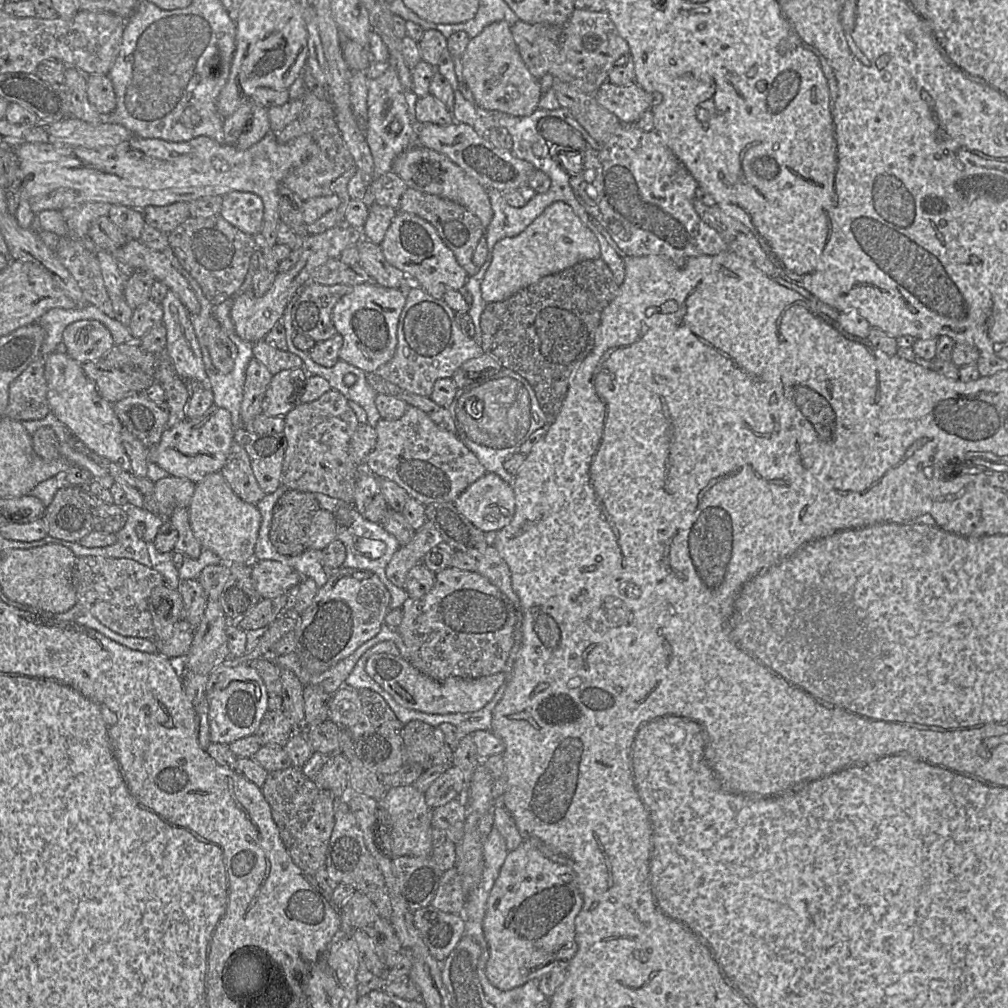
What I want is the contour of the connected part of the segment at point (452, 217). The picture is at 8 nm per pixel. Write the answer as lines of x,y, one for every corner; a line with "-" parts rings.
411,188
405,190
396,210
416,215
429,222
445,246
453,252
457,263
466,271
468,277
477,273
478,269
472,257
480,239
485,234
485,228
477,216
453,201

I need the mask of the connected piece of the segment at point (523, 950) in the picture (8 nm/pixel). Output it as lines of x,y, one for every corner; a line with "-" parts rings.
531,844
509,851
490,891
483,919
488,944
485,972
501,990
538,979
555,965
566,965
577,951
575,921
583,898
574,871
545,857

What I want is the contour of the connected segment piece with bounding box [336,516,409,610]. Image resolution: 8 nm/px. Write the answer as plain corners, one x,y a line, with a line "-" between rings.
362,516
348,527
339,527
337,540
341,541
346,547
346,559
341,567
367,570
376,574
388,589
391,600
389,610
401,608
403,603
409,598
404,588
392,584
385,574
385,569
394,553
401,547
397,539
389,534
379,523
374,523
364,519

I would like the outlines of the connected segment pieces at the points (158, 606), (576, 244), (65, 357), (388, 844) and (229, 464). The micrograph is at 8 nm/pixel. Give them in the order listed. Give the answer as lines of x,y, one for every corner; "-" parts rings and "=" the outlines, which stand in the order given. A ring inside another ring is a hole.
166,584
157,586
148,598
148,609
155,628
155,639
166,640
174,625
182,619
181,594
=
562,201
548,206
523,232
503,238
490,251
490,264
481,281
481,296
486,303
508,299
541,278
557,274
579,262
600,258
600,243
=
64,350
54,351
45,357
44,376
51,413
90,450
131,472
130,460
122,444
123,426
113,404
100,396
95,383
83,371
82,364
=
413,785
388,787
378,801
378,816
373,838
378,849
390,858
400,856
430,857
434,847
431,838
432,808
=
234,441
221,472
233,492
243,501
256,504
266,495
253,474
246,450

